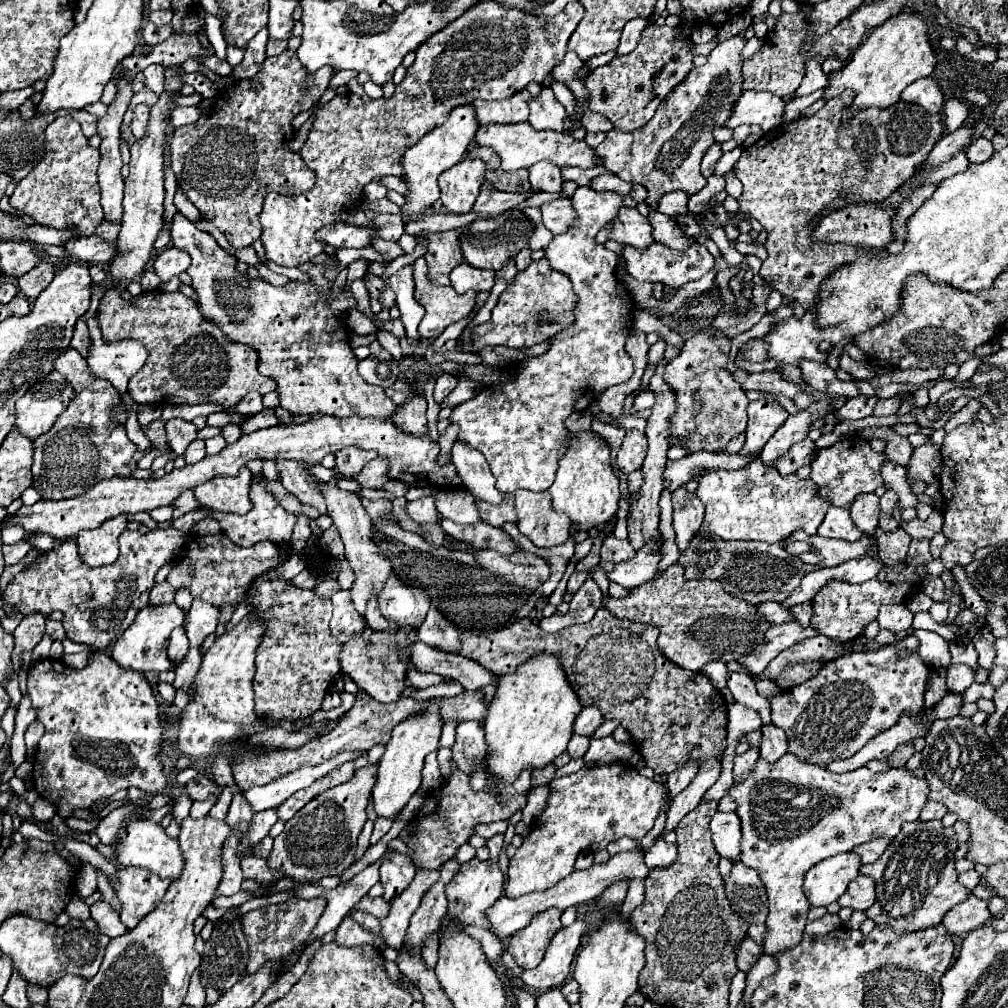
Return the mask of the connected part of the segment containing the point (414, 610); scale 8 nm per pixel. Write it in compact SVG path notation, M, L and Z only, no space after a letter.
M390 574L384 590L378 594L378 606L390 622L398 626L408 624L418 630L430 610L430 596L424 594L424 590L404 586L394 574Z

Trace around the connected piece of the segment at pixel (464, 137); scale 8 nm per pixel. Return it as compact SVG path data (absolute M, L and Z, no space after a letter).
M458 106L456 110L452 110L448 122L444 122L442 126L436 126L418 144L406 150L406 154L402 156L402 168L404 168L402 180L406 182L408 192L406 192L406 204L400 206L402 216L410 216L410 218L424 216L424 212L440 198L438 176L462 160L476 132L478 132L478 122L474 118L472 106Z

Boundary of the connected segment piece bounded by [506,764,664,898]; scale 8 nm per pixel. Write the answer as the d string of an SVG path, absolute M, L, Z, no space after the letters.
M632 764L594 766L592 770L582 768L576 774L556 778L550 784L546 810L510 858L506 896L516 898L554 886L560 878L574 872L574 864L582 850L602 850L622 836L642 840L654 826L662 798L664 788L654 780L640 776Z

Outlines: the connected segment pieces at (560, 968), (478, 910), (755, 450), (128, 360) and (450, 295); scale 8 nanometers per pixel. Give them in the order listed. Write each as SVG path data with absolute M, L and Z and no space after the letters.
M576 920L568 928L560 928L558 934L552 938L550 946L546 948L542 962L536 968L524 970L520 974L524 984L532 990L550 990L552 986L562 986L566 976L570 974L570 964L586 928L588 924L580 920Z
M472 858L464 864L460 864L460 870L456 876L446 884L446 896L448 896L448 914L456 916L464 924L472 926L482 926L486 930L492 930L486 910L502 896L502 882L504 876L498 866L492 866L490 862L482 862L478 858Z
M756 400L748 406L748 426L746 426L746 442L740 456L752 456L756 458L768 438L784 424L788 418L788 412L780 404L772 404L768 400Z
M90 318L86 324L90 330L90 350L86 358L88 370L112 382L112 386L120 394L126 394L130 376L136 374L138 368L142 368L146 362L148 357L146 348L136 340L104 342L98 320Z
M418 258L414 264L414 282L416 282L416 300L426 308L426 316L420 322L420 336L438 338L446 326L470 314L474 306L474 290L458 294L452 286L432 286L426 278L426 262Z

